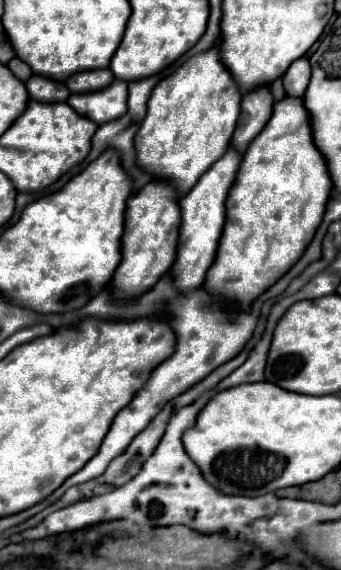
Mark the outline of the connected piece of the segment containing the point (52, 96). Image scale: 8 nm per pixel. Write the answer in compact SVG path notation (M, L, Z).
M33 74L25 86L29 96L39 102L65 102L69 98L65 82L49 82L49 78L37 78L37 74Z

